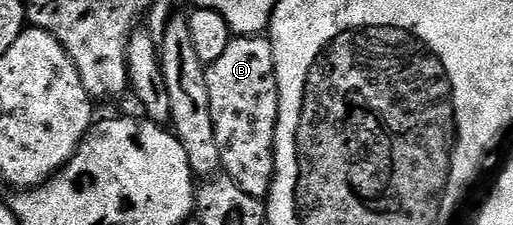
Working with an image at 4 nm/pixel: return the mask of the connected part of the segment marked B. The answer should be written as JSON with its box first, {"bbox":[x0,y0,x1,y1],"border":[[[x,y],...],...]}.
{"bbox":[206,35,279,201],"border":[[[241,35],[232,38],[231,44],[206,68],[209,89],[209,109],[213,117],[215,144],[219,150],[222,170],[249,197],[263,201],[271,193],[271,178],[275,175],[275,130],[279,120],[279,86],[275,76],[275,58],[270,38],[263,35]]]}

